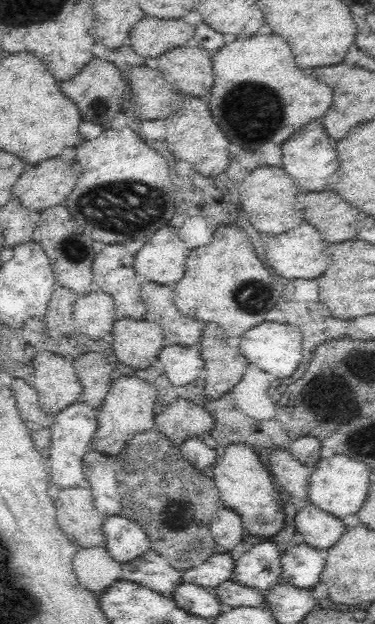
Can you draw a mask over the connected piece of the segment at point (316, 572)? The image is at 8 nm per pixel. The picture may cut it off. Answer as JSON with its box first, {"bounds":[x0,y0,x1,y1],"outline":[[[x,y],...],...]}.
{"bounds":[282,541,325,590],"outline":[[[304,541],[293,543],[282,553],[284,583],[310,590],[321,582],[325,563],[324,553],[311,548]]]}

